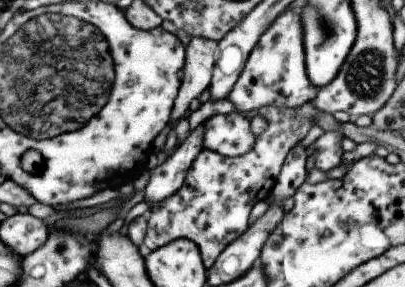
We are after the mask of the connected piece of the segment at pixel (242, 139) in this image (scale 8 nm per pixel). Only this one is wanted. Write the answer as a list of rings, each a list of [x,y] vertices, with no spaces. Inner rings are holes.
[[[241,112],[210,116],[205,124],[203,149],[219,152],[223,156],[243,156],[255,146],[251,121]]]

